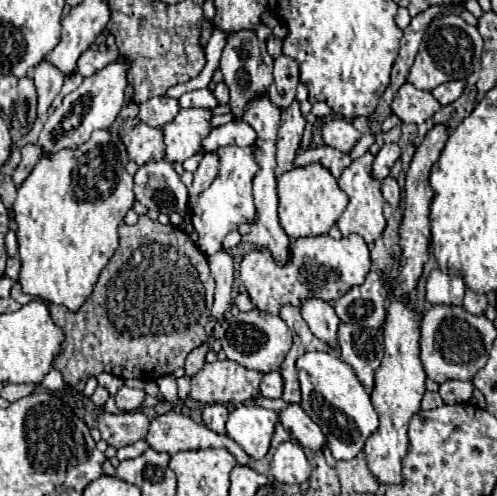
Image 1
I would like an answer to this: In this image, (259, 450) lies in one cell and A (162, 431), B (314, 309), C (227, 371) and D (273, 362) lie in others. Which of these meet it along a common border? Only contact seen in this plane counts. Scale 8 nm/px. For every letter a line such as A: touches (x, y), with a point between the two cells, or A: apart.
A: touches (238, 445)
B: apart
C: touches (241, 404)
D: apart

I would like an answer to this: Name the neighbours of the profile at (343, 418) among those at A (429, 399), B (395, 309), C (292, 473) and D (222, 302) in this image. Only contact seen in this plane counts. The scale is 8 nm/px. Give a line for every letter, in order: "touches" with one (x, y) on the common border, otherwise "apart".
A: apart
B: touches (378, 422)
C: apart
D: apart

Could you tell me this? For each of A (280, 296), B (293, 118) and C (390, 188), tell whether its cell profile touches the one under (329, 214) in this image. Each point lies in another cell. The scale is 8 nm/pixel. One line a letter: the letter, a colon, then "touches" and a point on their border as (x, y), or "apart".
A: touches (309, 234)
B: touches (285, 171)
C: apart

